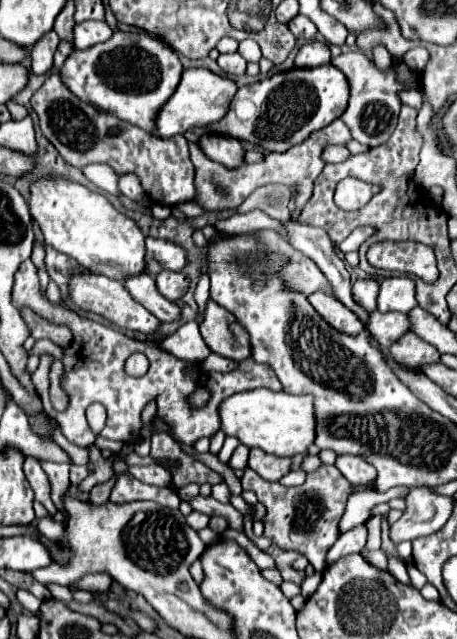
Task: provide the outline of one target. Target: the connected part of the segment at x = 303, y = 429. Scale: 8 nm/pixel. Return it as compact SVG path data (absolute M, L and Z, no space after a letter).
M266 388L240 392L220 404L222 430L228 436L236 436L248 448L262 448L268 454L276 456L296 456L308 454L308 448L316 438L316 414L314 414L314 396L292 396Z

